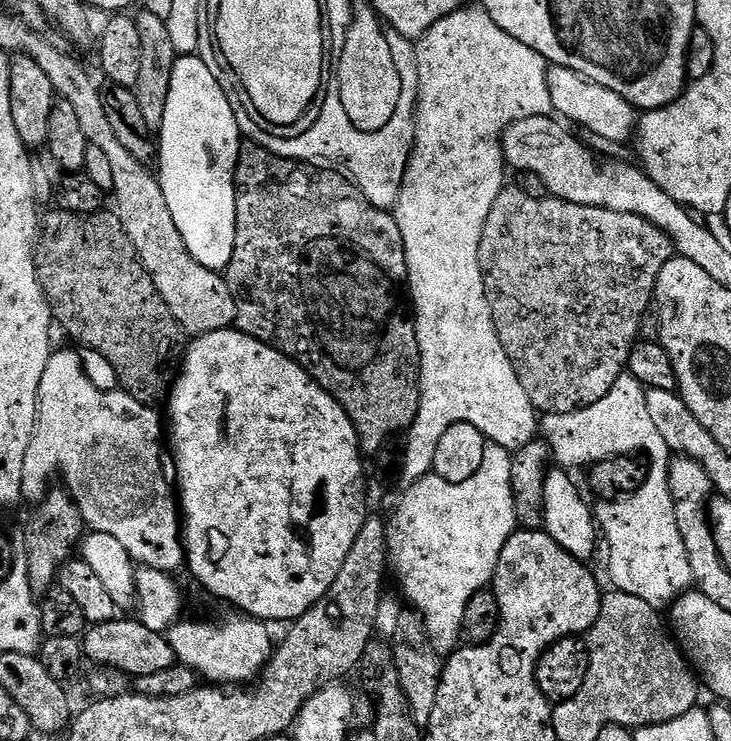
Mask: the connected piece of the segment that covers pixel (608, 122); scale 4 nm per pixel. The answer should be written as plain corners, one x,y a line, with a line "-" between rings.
566,66
549,67
548,80
552,111
557,117
581,124
586,131
593,132
600,142
627,145
633,139
637,131
638,112
630,102
626,102
626,98
622,98
622,94
606,90
606,86
598,86

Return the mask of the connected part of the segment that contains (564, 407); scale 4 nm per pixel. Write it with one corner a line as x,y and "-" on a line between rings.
512,186
505,187
504,191
498,194
490,210
490,218
486,218
486,226
482,230
480,265
484,271
484,285
496,333
518,374
518,382
522,382
522,390
530,394
530,402
535,406
537,413
574,412
580,408
592,406
599,399
605,398
610,388
614,386
614,382
626,372
632,346
637,343
641,335
640,322
643,314
648,304
653,303
654,300
658,274
662,274
662,266
666,266
666,262
673,260
674,249
672,239
662,230
658,230
654,222
646,222
646,218
541,196
531,196
530,193
523,192
520,188
512,188

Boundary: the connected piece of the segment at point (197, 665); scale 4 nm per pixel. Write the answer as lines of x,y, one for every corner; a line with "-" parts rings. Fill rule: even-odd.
184,618
173,624
166,635
177,661
194,670
197,677
205,676
208,679
205,681
212,686
244,686
255,681
272,657
274,643
265,621
239,619
225,624
203,624
200,620

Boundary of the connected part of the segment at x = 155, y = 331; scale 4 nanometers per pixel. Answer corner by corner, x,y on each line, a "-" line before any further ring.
55,210
43,217
38,228
36,273
44,297
52,308
55,323
60,324
85,349
102,354
118,374
118,385
138,402
156,406
171,389
186,351
186,333
170,314
162,294
154,286
144,263
134,250
134,242
126,234
119,215
101,210
95,216

